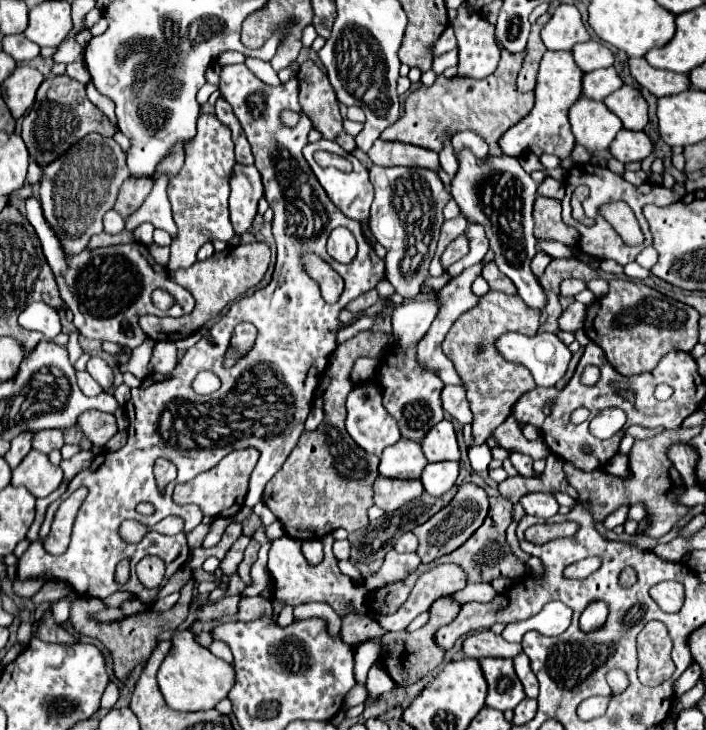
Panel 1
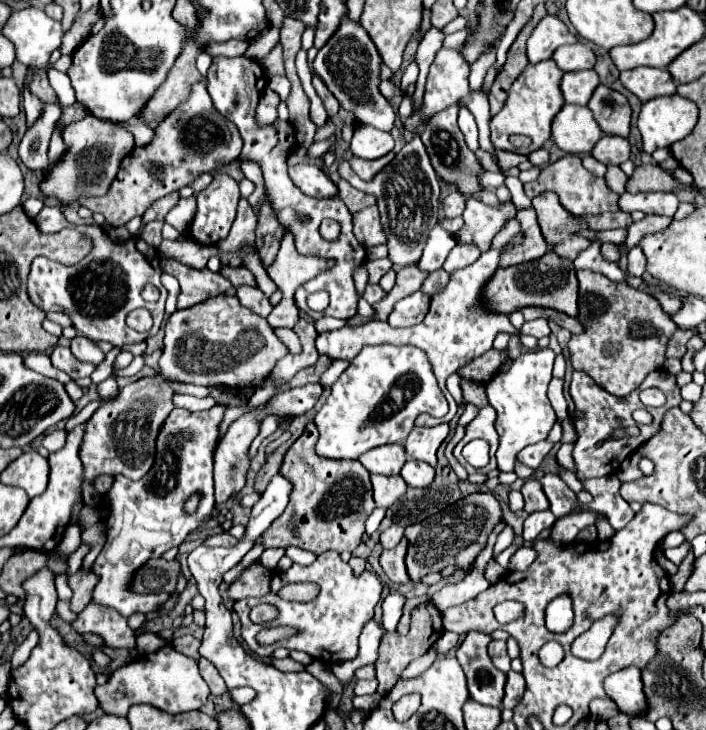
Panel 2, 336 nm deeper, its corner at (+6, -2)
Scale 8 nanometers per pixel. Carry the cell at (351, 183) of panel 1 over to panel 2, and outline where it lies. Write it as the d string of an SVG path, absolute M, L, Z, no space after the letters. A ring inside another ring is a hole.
M298 163L290 167L290 179L302 193L312 197L332 197L338 193L330 177L320 167L310 163Z

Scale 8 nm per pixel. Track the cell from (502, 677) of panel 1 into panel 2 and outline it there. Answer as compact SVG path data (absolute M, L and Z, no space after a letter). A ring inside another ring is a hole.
M470 631L456 649L456 659L468 681L468 693L474 701L490 707L502 707L506 675L498 671L488 655L490 635Z

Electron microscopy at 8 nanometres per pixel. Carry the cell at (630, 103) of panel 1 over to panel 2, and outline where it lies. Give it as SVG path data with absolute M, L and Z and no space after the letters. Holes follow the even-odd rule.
M598 85L588 101L588 109L594 113L598 127L606 135L628 137L632 109L628 105L628 99L622 93L606 85Z

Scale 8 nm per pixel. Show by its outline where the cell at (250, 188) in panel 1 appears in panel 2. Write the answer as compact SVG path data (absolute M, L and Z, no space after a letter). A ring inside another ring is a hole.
M216 173L212 183L196 195L196 213L186 235L200 245L216 245L226 239L236 219L238 199L238 181Z

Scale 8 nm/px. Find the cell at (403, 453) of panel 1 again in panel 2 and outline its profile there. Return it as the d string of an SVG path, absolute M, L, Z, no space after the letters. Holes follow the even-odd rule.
M382 445L366 451L358 459L370 473L378 475L398 475L406 463L406 453L402 445Z

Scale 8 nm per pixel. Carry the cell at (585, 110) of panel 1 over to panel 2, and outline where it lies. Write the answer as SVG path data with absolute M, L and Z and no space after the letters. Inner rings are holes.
M566 103L552 121L552 141L564 151L586 155L600 139L602 131L592 119L592 111L582 105Z

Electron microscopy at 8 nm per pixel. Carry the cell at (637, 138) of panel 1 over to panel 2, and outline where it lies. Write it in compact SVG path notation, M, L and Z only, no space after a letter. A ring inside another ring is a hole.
M602 135L590 155L604 165L620 165L630 159L630 143L620 137Z

